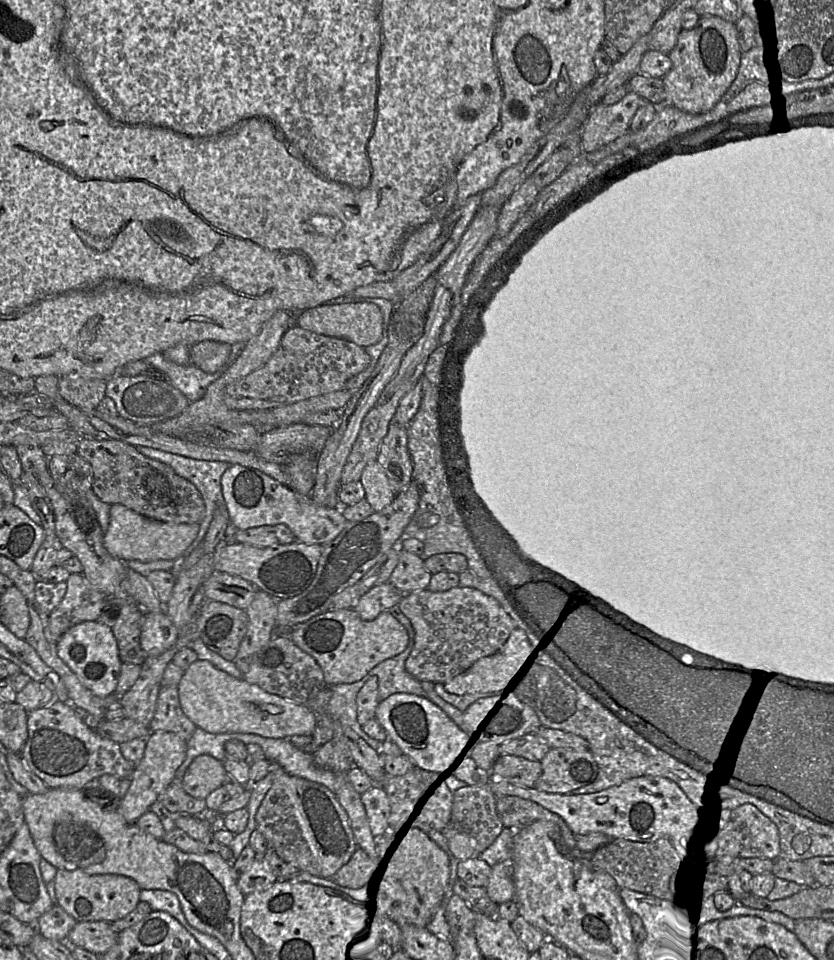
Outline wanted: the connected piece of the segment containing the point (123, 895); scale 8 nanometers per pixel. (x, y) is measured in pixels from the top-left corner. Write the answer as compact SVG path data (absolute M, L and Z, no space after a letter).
M104 847L97 848L81 867L75 870L58 869L54 879L55 904L63 908L76 922L106 921L114 922L132 912L140 902L141 889L137 882L129 877L117 874L90 875L85 873L89 865L103 860Z

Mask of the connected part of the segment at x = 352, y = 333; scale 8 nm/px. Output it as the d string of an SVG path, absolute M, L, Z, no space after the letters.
M371 302L322 304L297 314L296 325L319 335L351 341L363 348L380 341L383 333L383 316L379 306Z

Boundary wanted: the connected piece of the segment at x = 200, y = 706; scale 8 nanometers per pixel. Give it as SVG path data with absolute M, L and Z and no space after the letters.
M198 659L184 670L177 690L184 714L197 728L209 733L251 733L266 738L289 739L294 735L311 736L316 727L317 712L307 704L268 693L206 660Z

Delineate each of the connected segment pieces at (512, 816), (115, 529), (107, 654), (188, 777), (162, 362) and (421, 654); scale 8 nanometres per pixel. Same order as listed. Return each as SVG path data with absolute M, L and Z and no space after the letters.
M512 796L498 797L497 812L504 828L513 830L520 830L537 820L553 822L559 826L564 843L572 855L577 848L577 838L565 821L535 802Z
M121 504L111 505L109 525L105 532L103 544L114 557L127 562L142 562L181 558L186 549L196 539L200 523L175 524L147 518Z
M98 621L75 625L62 635L56 647L58 656L95 696L104 698L114 694L123 663L117 640L109 626Z
M205 754L198 756L184 773L180 784L192 797L205 799L229 779L223 762Z
M163 353L150 355L144 361L166 373L170 379L169 383L180 390L191 403L200 400L209 385L222 374L222 371L207 373L192 365L177 365L168 361Z
M457 586L443 592L429 589L405 594L398 604L414 630L414 645L405 661L406 671L418 681L444 684L465 672L481 658L497 653L515 629L510 616L492 597L470 587Z

